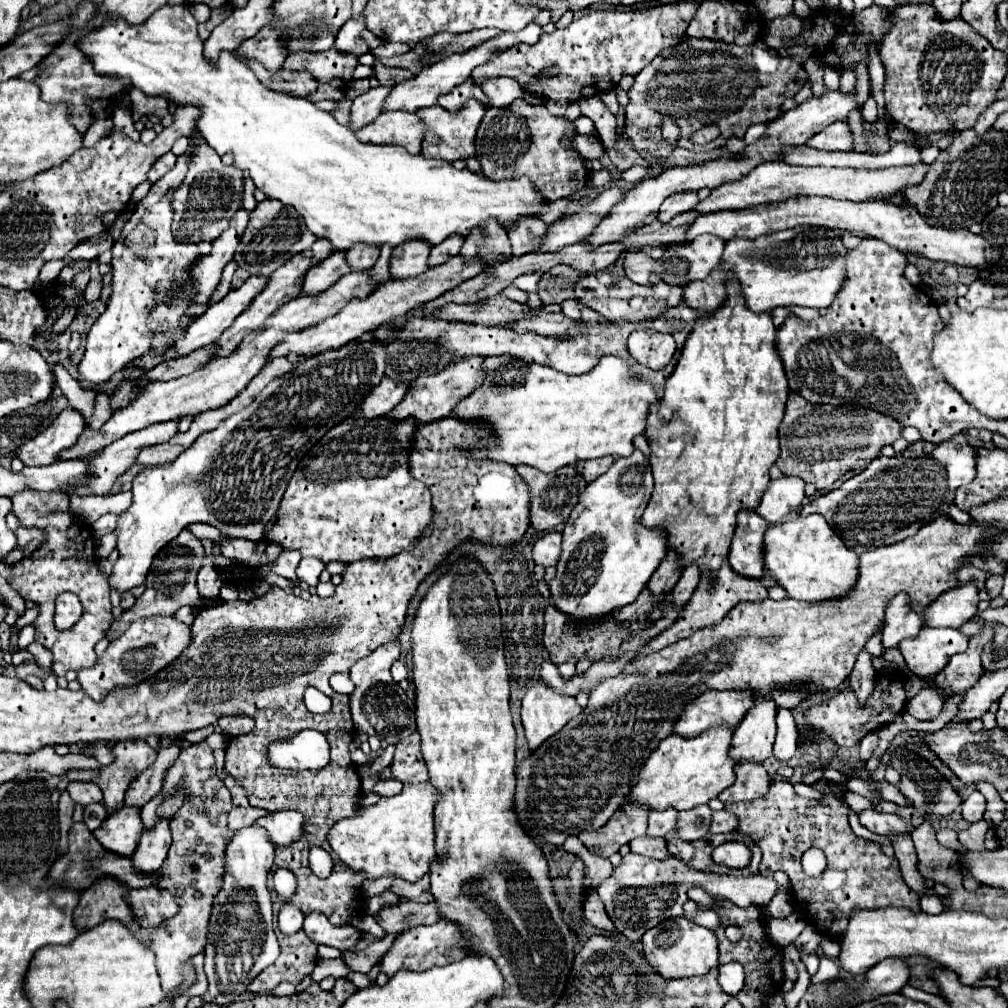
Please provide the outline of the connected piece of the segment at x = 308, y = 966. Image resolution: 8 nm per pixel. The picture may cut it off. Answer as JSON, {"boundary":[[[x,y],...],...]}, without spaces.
{"boundary":[[[276,928],[276,936],[280,940],[280,956],[278,960],[268,966],[268,970],[260,972],[252,984],[248,986],[248,992],[254,994],[270,994],[266,990],[272,990],[276,984],[280,984],[282,980],[298,984],[302,982],[304,976],[308,976],[318,960],[316,954],[316,944],[304,934],[304,930],[298,930],[292,936],[282,934]]]}

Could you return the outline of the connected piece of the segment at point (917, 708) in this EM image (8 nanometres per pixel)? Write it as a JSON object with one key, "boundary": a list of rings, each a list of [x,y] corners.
{"boundary":[[[924,684],[922,690],[918,692],[918,696],[908,702],[906,712],[916,716],[918,720],[930,720],[940,714],[942,706],[944,706],[944,698],[942,698],[940,690],[936,690],[930,684]]]}

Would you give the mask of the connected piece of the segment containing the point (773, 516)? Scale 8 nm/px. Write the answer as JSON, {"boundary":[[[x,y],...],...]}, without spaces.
{"boundary":[[[782,476],[780,480],[772,480],[762,494],[756,514],[760,514],[770,524],[784,520],[802,504],[804,486],[804,480],[800,480],[798,476]]]}

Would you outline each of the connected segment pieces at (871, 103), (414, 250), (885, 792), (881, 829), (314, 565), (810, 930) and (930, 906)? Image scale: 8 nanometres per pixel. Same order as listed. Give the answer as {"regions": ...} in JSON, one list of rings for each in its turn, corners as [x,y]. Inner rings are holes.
{"regions":[[[[870,96],[862,108],[862,116],[868,120],[868,122],[876,122],[878,120],[878,108],[876,108],[876,100]]],[[[410,240],[410,242],[400,244],[398,248],[392,250],[392,256],[390,256],[390,278],[412,278],[416,274],[422,274],[424,270],[428,270],[426,266],[428,254],[430,254],[430,246],[426,242]]],[[[880,782],[878,786],[880,786],[880,792],[882,792],[882,798],[884,798],[884,800],[894,802],[894,804],[898,804],[898,806],[912,806],[912,802],[910,802],[896,786],[892,786],[892,784],[888,784],[888,782]]],[[[862,810],[858,816],[860,816],[864,828],[868,828],[870,832],[882,834],[882,836],[888,836],[890,830],[896,832],[896,834],[904,834],[904,832],[910,830],[908,824],[896,814],[882,814],[882,812],[876,812],[876,810]]],[[[302,558],[298,564],[298,568],[296,568],[296,576],[302,582],[308,582],[310,586],[316,586],[318,584],[318,576],[322,574],[324,568],[326,568],[326,564],[322,564],[316,558]]],[[[806,926],[806,928],[800,932],[800,936],[794,940],[794,944],[804,946],[804,952],[814,954],[814,952],[818,950],[820,940],[822,940],[822,934],[820,934],[814,926]]],[[[922,896],[920,898],[920,908],[924,912],[928,912],[928,914],[940,914],[944,910],[944,906],[942,906],[938,896]]]]}

